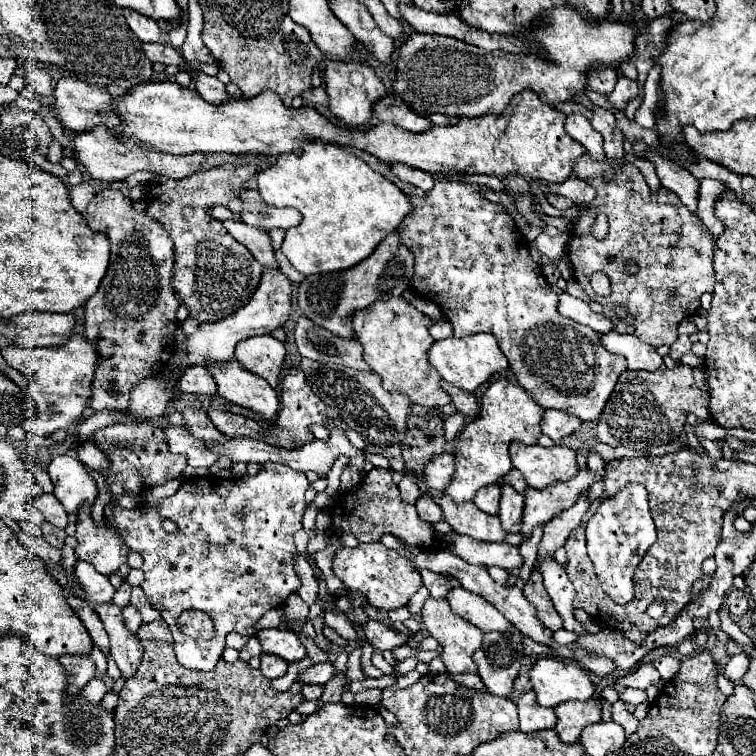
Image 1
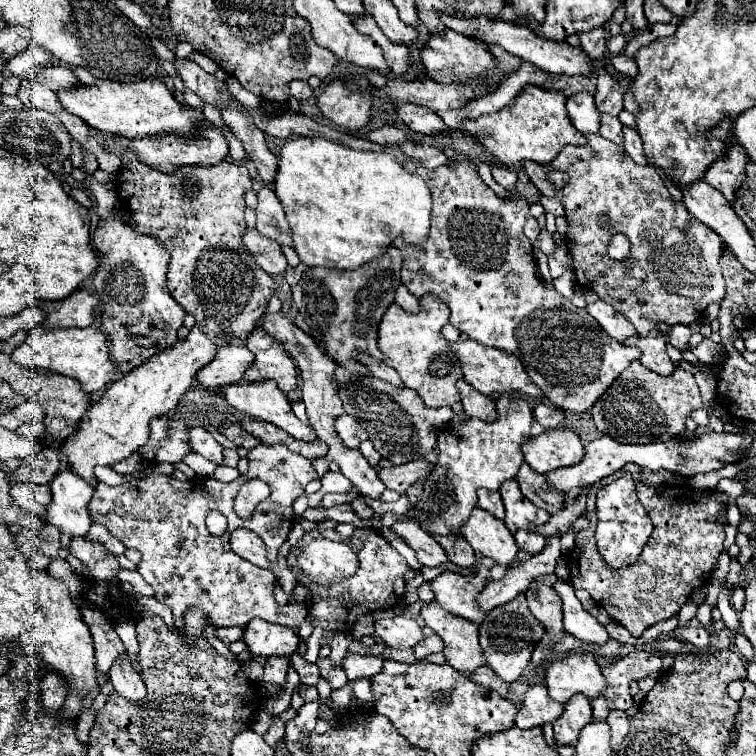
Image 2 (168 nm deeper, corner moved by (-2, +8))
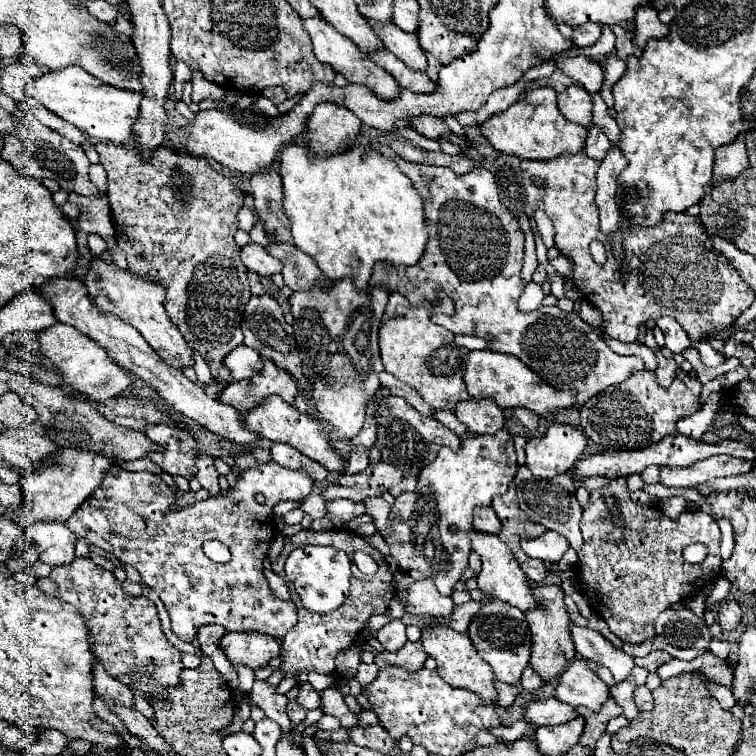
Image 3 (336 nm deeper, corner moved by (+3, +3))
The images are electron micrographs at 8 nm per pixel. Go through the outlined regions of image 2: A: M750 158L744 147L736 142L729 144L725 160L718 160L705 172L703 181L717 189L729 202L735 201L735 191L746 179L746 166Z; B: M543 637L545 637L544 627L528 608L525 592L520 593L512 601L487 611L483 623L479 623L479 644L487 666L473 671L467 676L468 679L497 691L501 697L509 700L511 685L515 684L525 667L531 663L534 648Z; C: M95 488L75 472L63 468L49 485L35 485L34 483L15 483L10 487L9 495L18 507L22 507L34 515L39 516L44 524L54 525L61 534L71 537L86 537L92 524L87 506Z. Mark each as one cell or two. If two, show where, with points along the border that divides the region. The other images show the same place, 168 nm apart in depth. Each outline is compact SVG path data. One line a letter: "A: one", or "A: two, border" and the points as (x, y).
A: one
B: two, border (486, 666), (489, 666), (510, 686)
C: two, border (49, 485), (51, 499), (47, 503), (42, 517)

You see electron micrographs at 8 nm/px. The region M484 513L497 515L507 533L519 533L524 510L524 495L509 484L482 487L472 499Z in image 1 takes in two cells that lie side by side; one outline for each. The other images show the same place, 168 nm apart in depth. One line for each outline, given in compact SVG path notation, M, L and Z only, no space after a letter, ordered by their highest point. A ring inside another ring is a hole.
M493 484L493 486L482 487L481 490L478 490L472 502L475 503L475 507L484 511L484 513L497 515L500 499L501 484Z
M501 484L498 518L507 533L519 533L524 510L524 495L512 485Z

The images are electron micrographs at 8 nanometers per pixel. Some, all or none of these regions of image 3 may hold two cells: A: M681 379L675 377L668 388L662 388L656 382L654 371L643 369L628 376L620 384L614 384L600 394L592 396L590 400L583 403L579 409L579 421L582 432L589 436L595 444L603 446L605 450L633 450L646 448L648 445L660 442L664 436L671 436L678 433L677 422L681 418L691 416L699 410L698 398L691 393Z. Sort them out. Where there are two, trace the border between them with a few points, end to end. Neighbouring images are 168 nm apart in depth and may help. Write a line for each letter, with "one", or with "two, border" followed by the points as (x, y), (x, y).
A: one

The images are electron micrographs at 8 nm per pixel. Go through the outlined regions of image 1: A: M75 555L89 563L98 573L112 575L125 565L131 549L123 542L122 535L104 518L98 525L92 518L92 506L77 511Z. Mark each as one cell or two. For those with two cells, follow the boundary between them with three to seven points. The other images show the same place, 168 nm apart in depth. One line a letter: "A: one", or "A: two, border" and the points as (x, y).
A: one

